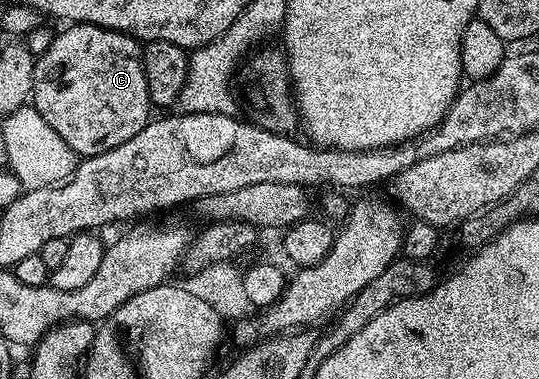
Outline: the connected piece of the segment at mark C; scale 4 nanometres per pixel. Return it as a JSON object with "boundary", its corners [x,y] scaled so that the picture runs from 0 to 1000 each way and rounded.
{"boundary":[[[161,58],[130,63],[121,71],[124,79],[102,87],[96,116],[89,127],[89,137],[69,145],[63,169],[63,245],[59,251],[59,274],[74,296],[74,306],[82,306],[85,325],[96,338],[96,348],[104,348],[111,359],[111,369],[119,369],[119,380],[126,380],[137,393],[139,409],[152,417],[169,417],[186,401],[200,401],[208,391],[215,391],[223,380],[230,380],[230,369],[245,369],[245,359],[267,340],[282,319],[282,272],[278,266],[278,243],[275,237],[275,211],[267,190],[267,169],[263,166],[265,124],[260,119],[258,103],[239,92],[226,90],[221,79],[202,79],[191,69],[173,69]]]}

